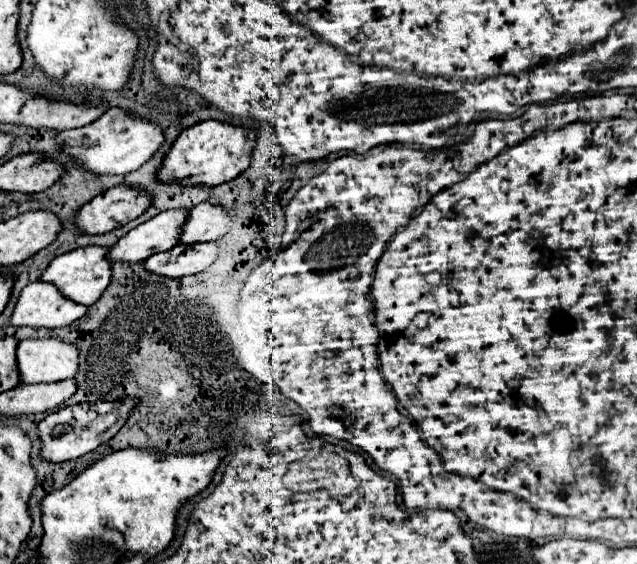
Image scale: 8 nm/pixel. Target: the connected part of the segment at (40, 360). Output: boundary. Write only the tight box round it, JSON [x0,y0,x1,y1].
[17,338,79,384]

